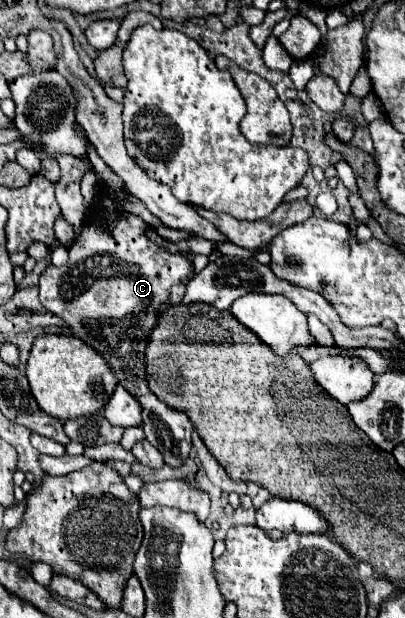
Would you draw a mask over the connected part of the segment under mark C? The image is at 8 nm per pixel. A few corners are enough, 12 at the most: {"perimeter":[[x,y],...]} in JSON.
{"perimeter":[[97,198],[41,304],[107,358],[169,466],[193,424],[145,380],[189,252]]}

